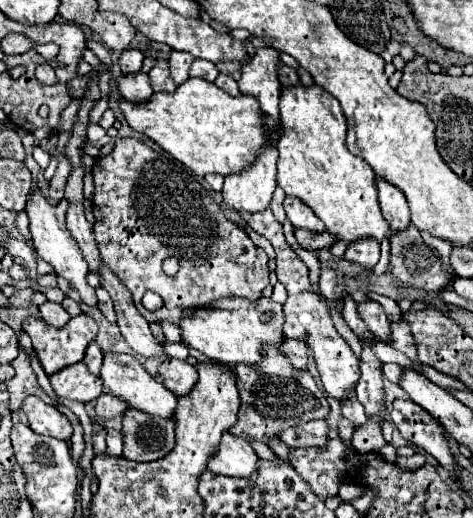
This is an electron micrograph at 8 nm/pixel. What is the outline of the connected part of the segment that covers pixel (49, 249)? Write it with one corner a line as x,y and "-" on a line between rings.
36,190
34,194
28,196
28,204
26,204
26,212
30,216
30,232
34,236
34,246
40,258
44,258
58,276
62,276
64,280
70,282
72,288
76,288
80,292
82,302
86,302
88,306
96,306
96,294
94,288
86,286
86,276
88,276
88,264
76,244
76,240
70,236
68,228
66,228
66,200
62,200
62,204
52,206
48,204
48,200
40,194
40,190

